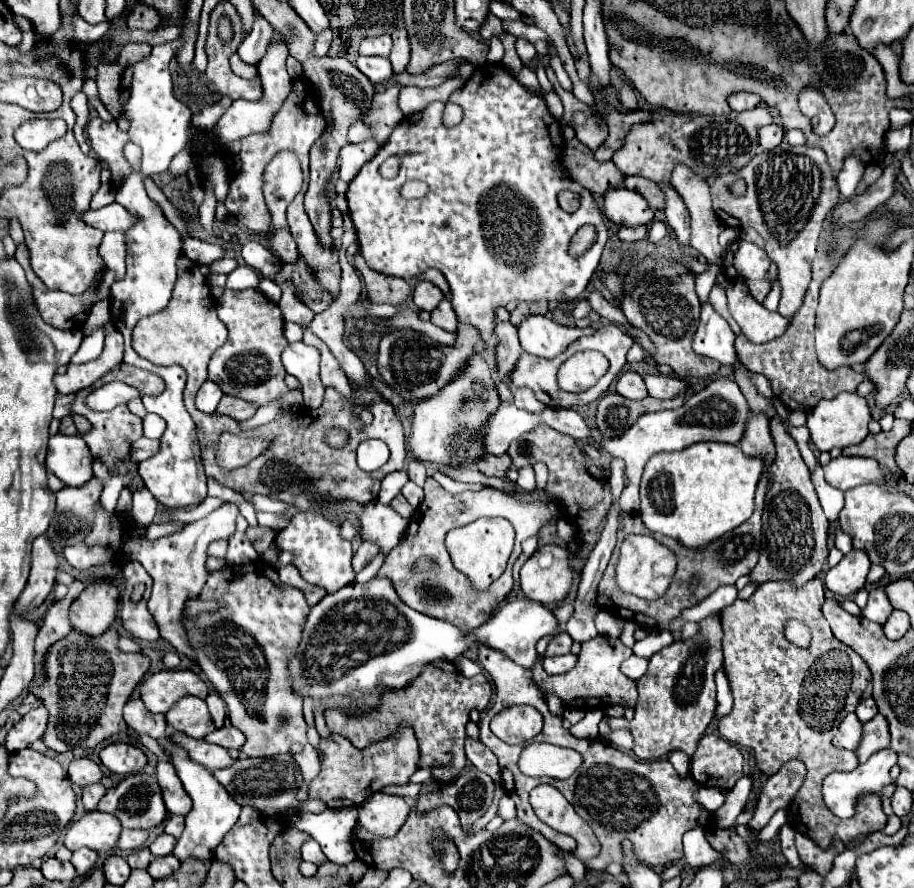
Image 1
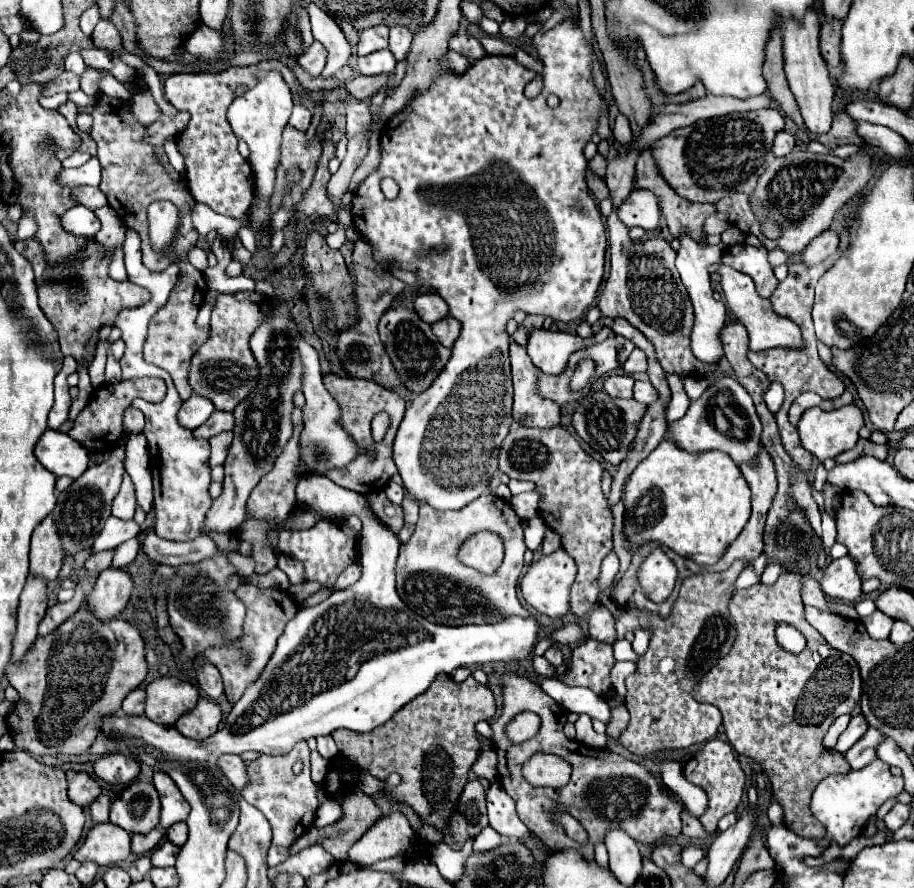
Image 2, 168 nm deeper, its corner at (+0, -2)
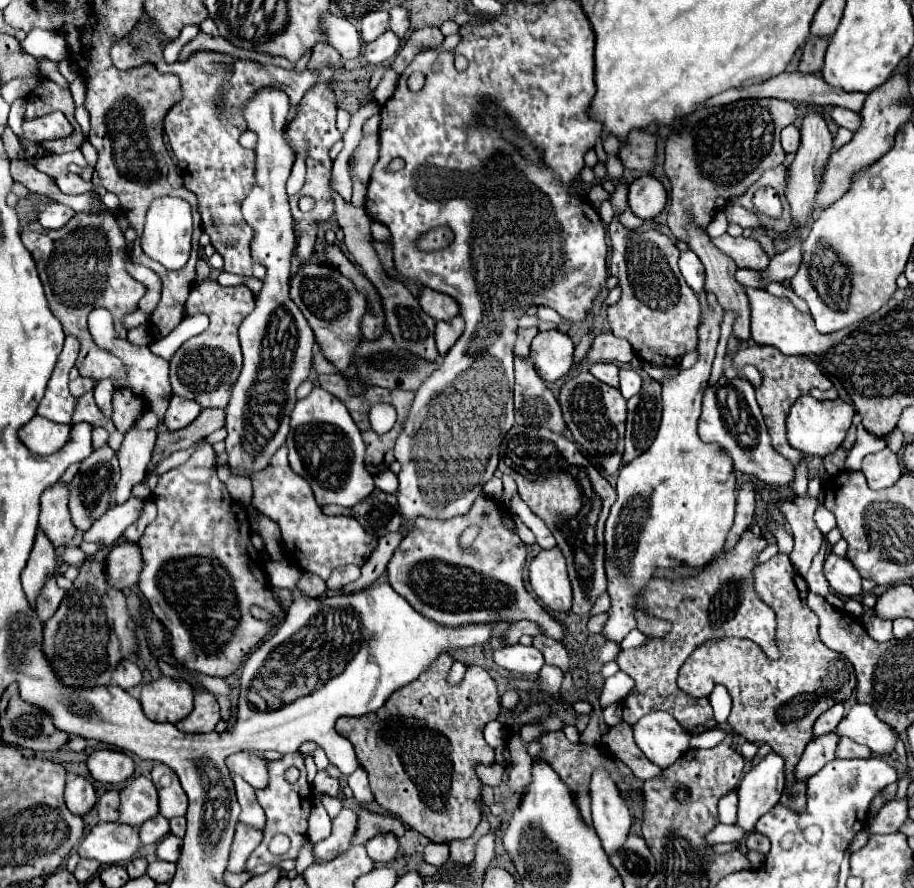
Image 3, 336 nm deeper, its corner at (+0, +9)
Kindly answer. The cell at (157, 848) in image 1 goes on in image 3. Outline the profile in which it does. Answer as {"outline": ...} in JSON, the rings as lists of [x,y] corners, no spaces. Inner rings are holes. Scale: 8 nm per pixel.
{"outline":[[[168,833],[168,837],[164,837],[158,843],[158,849],[156,849],[158,859],[162,859],[162,861],[178,861],[178,857],[180,857],[180,845],[182,845],[182,839],[178,839],[176,835]]]}

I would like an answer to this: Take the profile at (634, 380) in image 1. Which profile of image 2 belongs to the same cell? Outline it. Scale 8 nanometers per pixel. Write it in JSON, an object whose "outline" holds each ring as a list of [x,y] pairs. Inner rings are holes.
{"outline":[[[612,374],[604,380],[604,392],[608,392],[614,398],[632,398],[632,386],[634,378],[626,374]]]}

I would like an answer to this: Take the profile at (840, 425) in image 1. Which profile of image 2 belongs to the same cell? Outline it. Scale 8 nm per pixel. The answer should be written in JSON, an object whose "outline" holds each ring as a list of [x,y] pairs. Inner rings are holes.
{"outline":[[[852,404],[852,406],[842,406],[842,408],[830,410],[830,412],[824,412],[820,408],[810,408],[810,410],[806,410],[800,416],[800,420],[796,424],[796,430],[798,430],[798,436],[800,436],[802,446],[812,456],[816,456],[820,462],[824,462],[826,458],[834,458],[840,452],[850,450],[858,442],[858,430],[862,426],[864,426],[862,410]]]}

